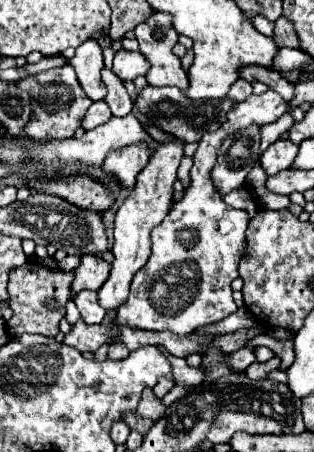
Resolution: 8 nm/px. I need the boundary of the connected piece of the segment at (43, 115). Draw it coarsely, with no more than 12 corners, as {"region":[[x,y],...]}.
{"region":[[70,64],[16,82],[32,96],[26,134],[72,138],[92,100]]}

